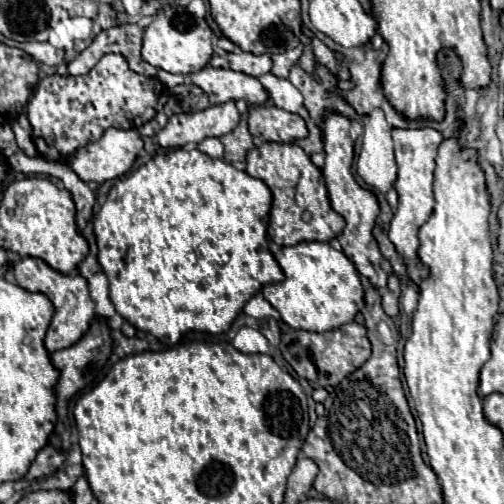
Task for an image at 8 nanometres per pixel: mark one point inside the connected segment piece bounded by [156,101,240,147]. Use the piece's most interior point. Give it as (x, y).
(218, 120)

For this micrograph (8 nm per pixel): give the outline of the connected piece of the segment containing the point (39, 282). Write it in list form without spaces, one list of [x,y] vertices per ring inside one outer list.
[[[20,257],[18,263],[14,261],[10,265],[10,271],[20,287],[24,287],[28,291],[40,291],[40,293],[48,295],[50,301],[54,303],[56,311],[54,311],[54,317],[52,317],[52,323],[50,323],[50,329],[48,329],[48,335],[44,341],[46,349],[50,353],[74,345],[86,333],[86,329],[94,317],[94,301],[90,299],[88,283],[84,277],[80,277],[80,275],[72,277],[72,275],[58,273],[38,257]]]

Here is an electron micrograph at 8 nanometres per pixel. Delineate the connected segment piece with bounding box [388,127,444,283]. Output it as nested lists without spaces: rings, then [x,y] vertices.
[[[430,127],[424,129],[392,129],[392,141],[394,141],[394,155],[396,155],[396,165],[398,165],[398,179],[394,183],[394,189],[398,191],[398,211],[390,223],[390,241],[396,245],[398,253],[404,257],[408,265],[410,277],[420,283],[428,271],[422,267],[422,263],[416,257],[418,251],[418,229],[434,211],[434,193],[432,193],[432,183],[434,183],[434,167],[436,167],[436,155],[438,155],[438,145],[442,141],[442,133]]]

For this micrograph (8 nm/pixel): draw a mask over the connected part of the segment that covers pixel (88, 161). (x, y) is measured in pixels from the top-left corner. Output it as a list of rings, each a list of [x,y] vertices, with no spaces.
[[[110,127],[110,129],[104,131],[102,139],[94,141],[94,143],[88,143],[80,151],[76,151],[68,159],[68,165],[70,165],[70,169],[76,171],[76,175],[82,181],[86,181],[86,183],[90,183],[90,181],[104,183],[104,181],[110,181],[110,179],[116,179],[116,177],[128,173],[130,167],[132,167],[132,163],[136,161],[138,153],[142,149],[144,149],[144,141],[142,141],[142,137],[140,137],[140,133],[136,129],[126,129],[124,131],[124,129]]]

